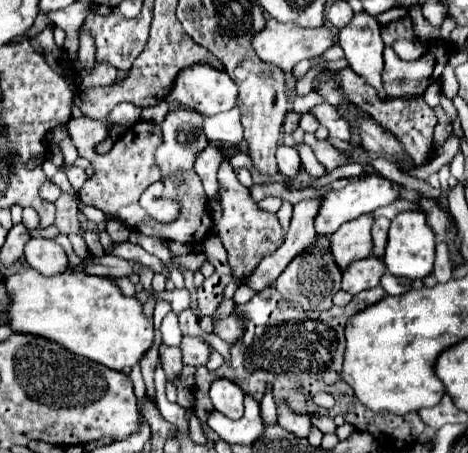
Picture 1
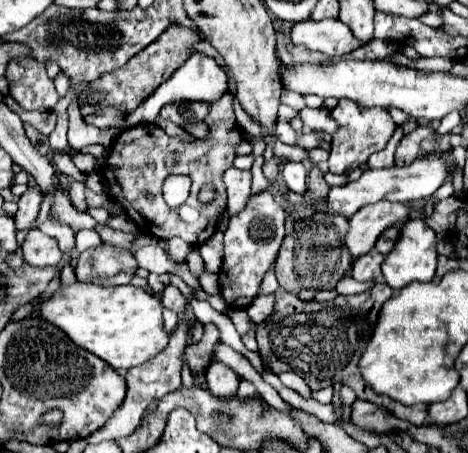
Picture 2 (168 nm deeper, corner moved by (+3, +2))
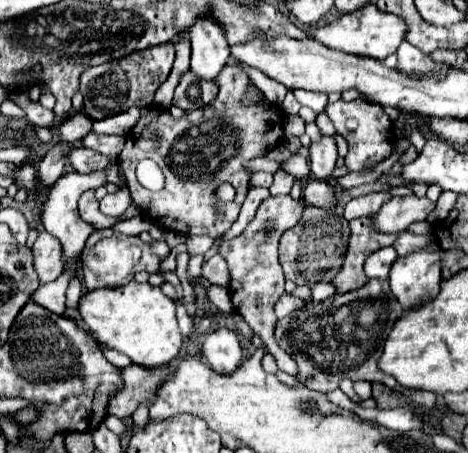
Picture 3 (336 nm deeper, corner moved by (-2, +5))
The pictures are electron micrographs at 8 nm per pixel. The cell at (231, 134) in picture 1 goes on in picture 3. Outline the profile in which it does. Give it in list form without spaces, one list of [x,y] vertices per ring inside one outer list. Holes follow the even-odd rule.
[[[293,155],[286,162],[283,162],[281,166],[296,180],[305,180],[310,175],[307,159],[301,156]]]

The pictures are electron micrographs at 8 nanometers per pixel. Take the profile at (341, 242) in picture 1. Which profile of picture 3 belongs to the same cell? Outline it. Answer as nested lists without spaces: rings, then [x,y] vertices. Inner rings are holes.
[[[391,197],[383,207],[371,215],[371,225],[379,233],[401,233],[415,221],[425,221],[435,203],[427,197]]]

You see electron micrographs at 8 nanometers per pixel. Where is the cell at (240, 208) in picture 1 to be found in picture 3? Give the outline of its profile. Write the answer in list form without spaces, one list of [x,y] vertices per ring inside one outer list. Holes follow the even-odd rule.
[[[289,195],[269,197],[259,205],[259,209],[257,209],[253,221],[247,225],[247,229],[239,237],[225,241],[219,247],[221,257],[229,265],[229,273],[231,273],[229,293],[231,293],[231,303],[233,303],[235,311],[263,339],[263,343],[267,345],[267,351],[275,357],[277,367],[289,375],[297,375],[297,363],[277,345],[277,341],[273,337],[273,329],[277,323],[273,305],[285,293],[285,289],[283,289],[285,277],[283,277],[283,269],[277,259],[277,245],[279,245],[281,233],[285,233],[299,221],[301,211],[303,211],[303,203],[293,201]]]

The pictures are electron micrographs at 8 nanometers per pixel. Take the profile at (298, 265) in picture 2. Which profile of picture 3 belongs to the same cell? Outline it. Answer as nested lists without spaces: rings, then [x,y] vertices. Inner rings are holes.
[[[305,205],[301,221],[283,233],[279,243],[279,261],[285,271],[285,277],[297,285],[313,285],[319,281],[327,281],[327,277],[341,269],[347,245],[349,243],[349,221],[343,217],[343,205],[331,209],[321,209],[313,205]]]

